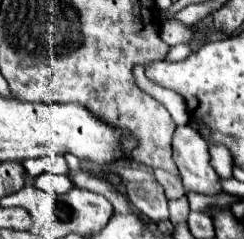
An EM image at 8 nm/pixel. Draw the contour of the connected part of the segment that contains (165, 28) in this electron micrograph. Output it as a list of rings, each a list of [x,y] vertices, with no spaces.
[[[165,21],[160,29],[160,37],[169,46],[188,44],[193,35],[189,26],[179,21]]]

